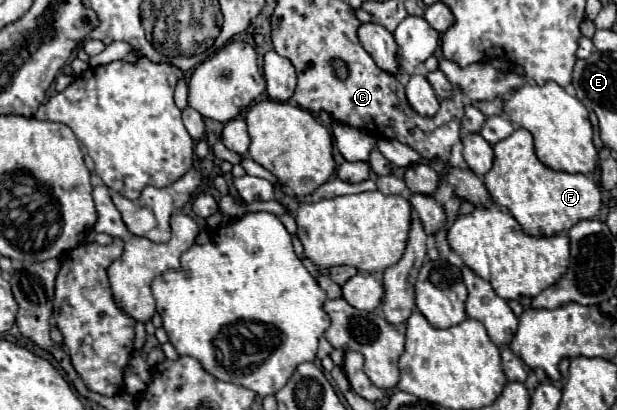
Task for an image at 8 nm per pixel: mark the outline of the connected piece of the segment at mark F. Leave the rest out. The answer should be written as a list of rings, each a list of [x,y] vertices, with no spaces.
[[[524,128],[512,132],[512,136],[500,140],[494,146],[494,166],[484,176],[484,186],[486,186],[488,194],[492,196],[494,204],[506,208],[514,216],[514,220],[524,228],[524,234],[528,234],[528,236],[554,236],[560,232],[568,232],[578,220],[594,218],[600,210],[600,190],[594,184],[594,180],[584,174],[556,172],[556,170],[544,166],[534,154],[532,134]]]

